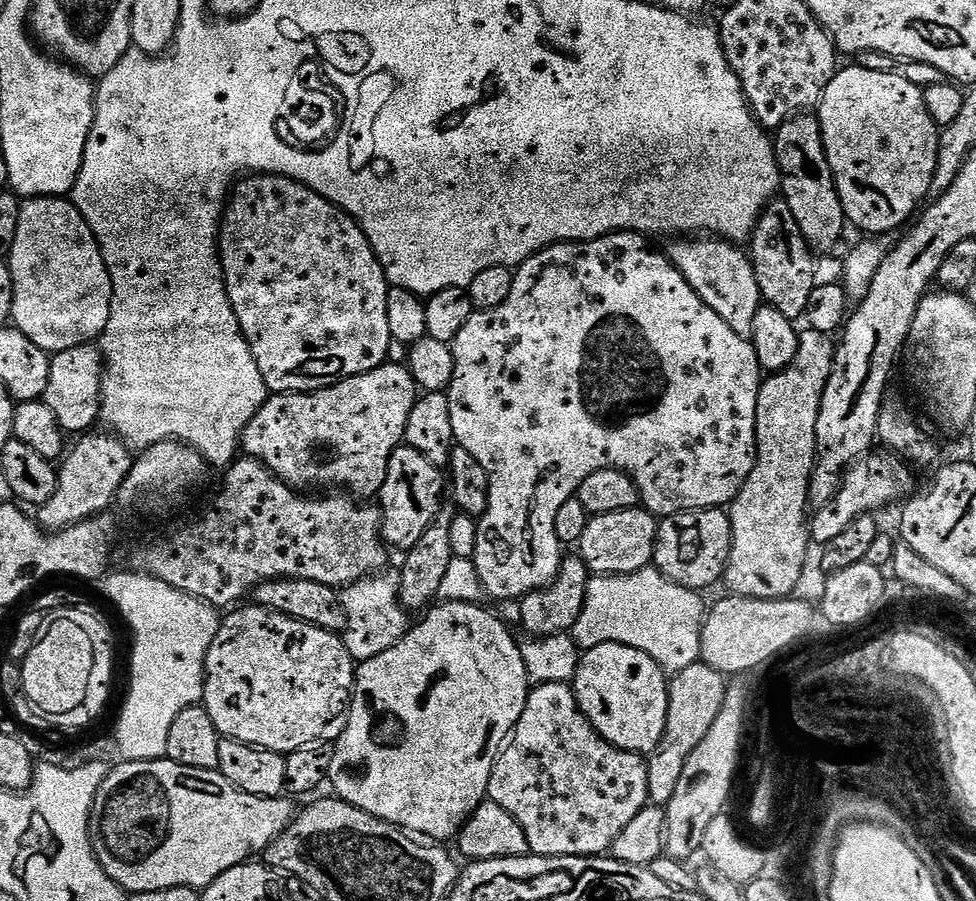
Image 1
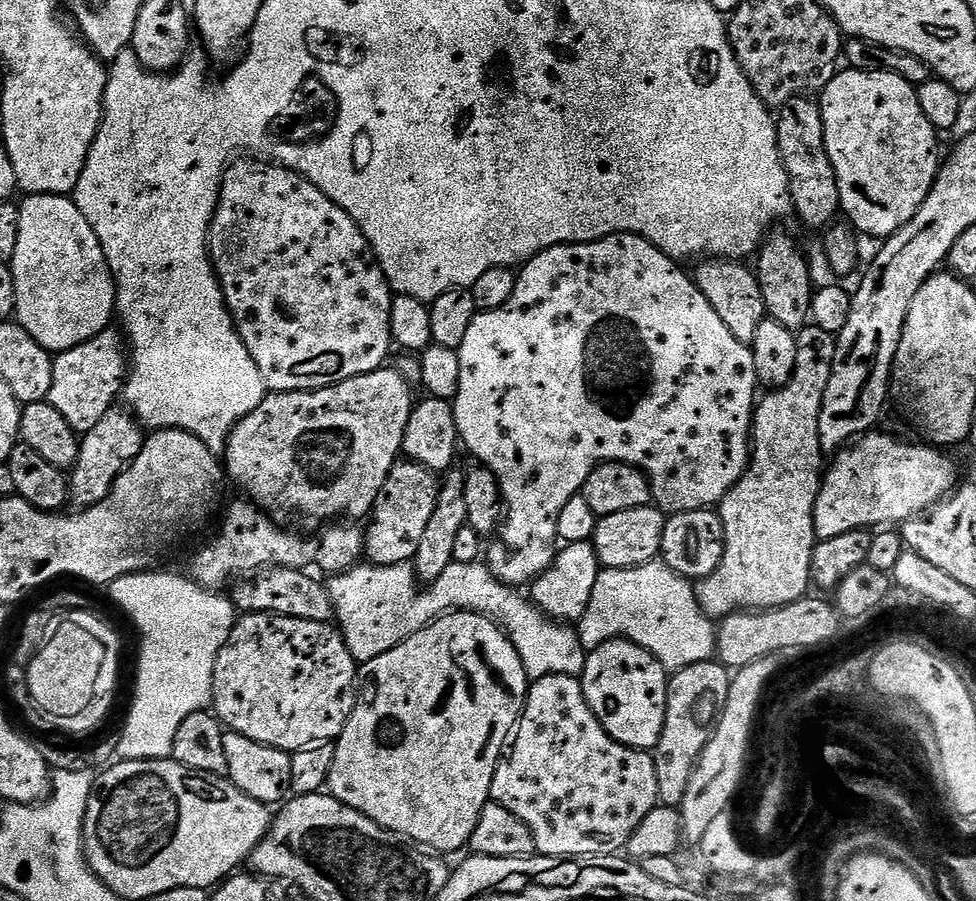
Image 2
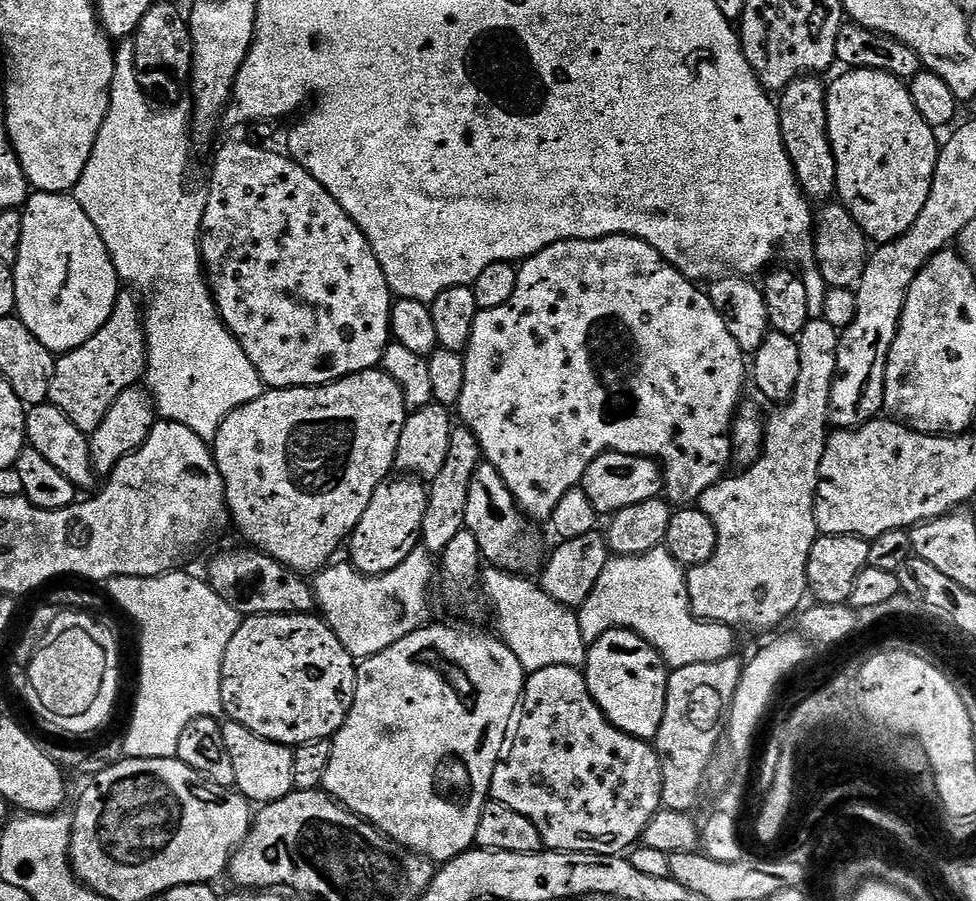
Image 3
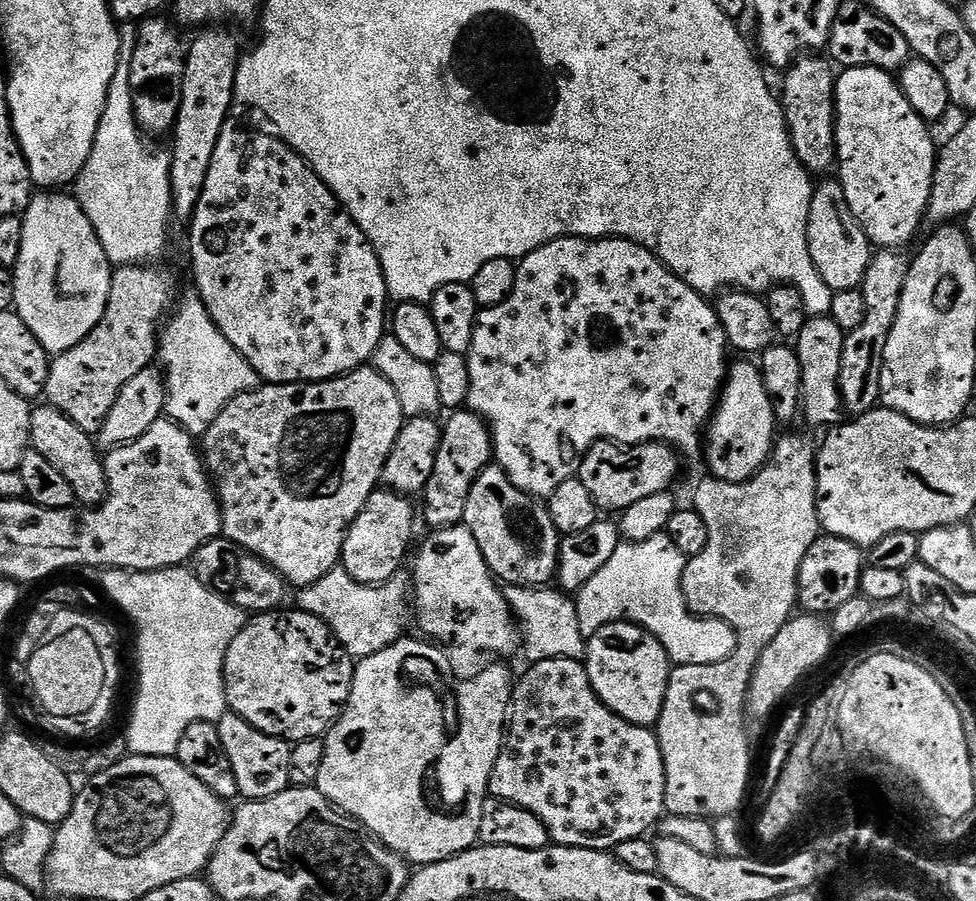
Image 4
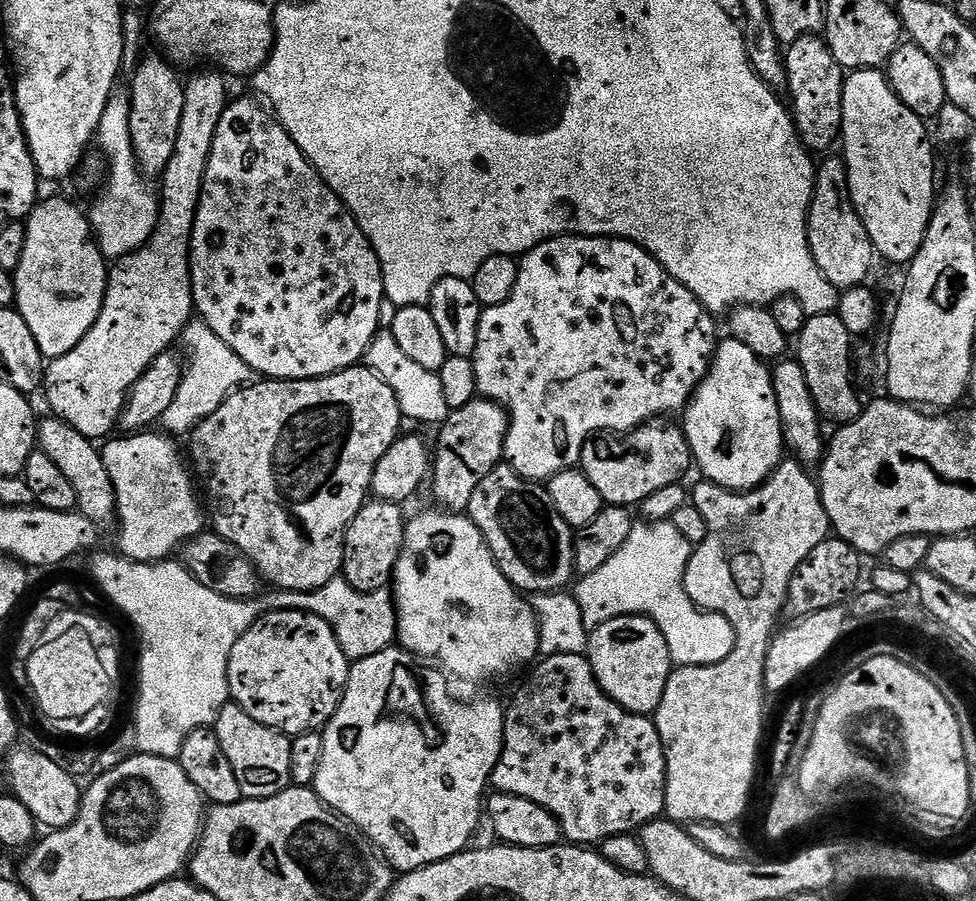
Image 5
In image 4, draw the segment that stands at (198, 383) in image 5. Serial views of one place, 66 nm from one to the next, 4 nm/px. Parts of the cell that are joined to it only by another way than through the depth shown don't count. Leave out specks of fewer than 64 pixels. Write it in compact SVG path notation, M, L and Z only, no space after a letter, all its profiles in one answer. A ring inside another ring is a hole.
M188 290L185 296L183 293L179 297L174 308L174 315L163 325L158 337L158 360L162 365L168 389L167 415L196 438L203 437L204 432L210 430L214 418L218 418L218 414L222 414L224 407L235 396L257 387L258 384L258 377L250 366L250 362L246 362L246 358L242 358L242 354L238 354L238 350L234 350L234 346L230 346L230 342L226 342L222 330L218 330L218 326L210 318L202 298L195 290Z

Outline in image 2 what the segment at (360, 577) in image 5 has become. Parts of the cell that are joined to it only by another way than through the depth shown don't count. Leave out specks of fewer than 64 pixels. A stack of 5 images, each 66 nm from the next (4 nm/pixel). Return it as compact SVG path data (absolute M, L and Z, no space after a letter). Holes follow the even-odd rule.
M397 462L390 470L386 482L372 508L364 534L364 556L369 564L394 566L415 561L418 546L422 546L422 533L434 514L440 493L437 473L420 464Z

